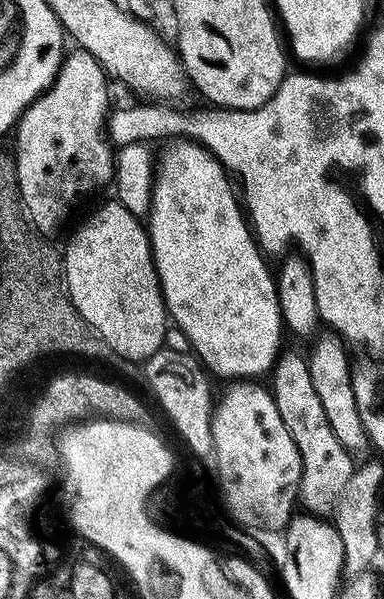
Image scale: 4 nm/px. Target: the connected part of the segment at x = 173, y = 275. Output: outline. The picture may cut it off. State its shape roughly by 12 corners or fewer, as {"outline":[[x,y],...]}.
{"outline":[[180,140],[146,215],[169,319],[267,375],[276,278],[219,159]]}

